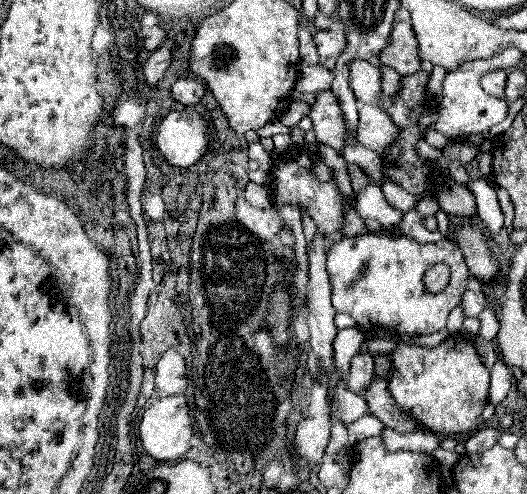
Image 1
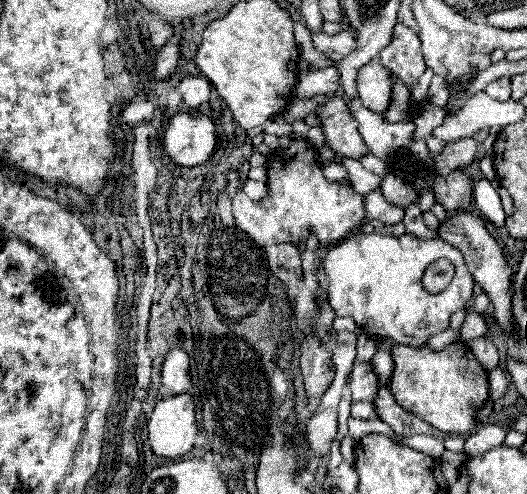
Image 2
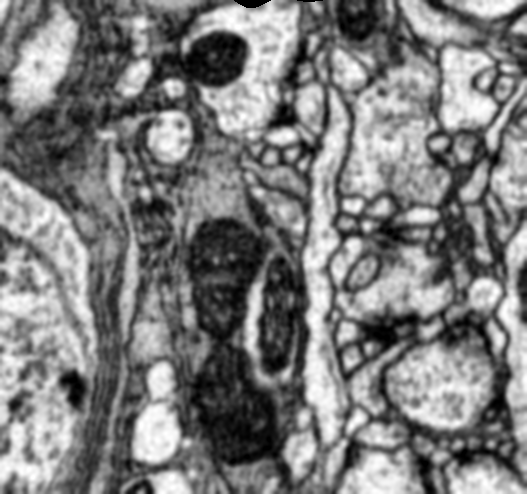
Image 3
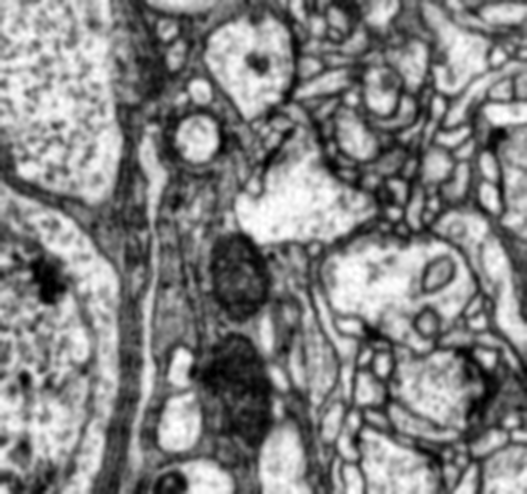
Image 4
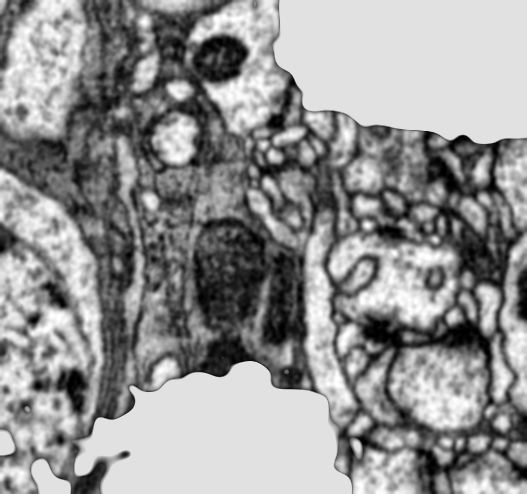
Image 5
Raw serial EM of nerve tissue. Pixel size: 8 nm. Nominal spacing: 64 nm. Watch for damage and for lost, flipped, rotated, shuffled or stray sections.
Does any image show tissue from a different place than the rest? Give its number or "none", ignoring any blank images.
none

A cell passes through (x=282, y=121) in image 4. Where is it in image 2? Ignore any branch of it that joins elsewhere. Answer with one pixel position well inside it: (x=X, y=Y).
(x=274, y=127)

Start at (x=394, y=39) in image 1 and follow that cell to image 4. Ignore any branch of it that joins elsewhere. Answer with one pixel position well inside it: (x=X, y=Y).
(x=413, y=61)

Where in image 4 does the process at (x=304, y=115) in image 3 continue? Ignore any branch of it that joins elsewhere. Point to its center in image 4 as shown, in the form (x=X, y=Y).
(x=353, y=137)

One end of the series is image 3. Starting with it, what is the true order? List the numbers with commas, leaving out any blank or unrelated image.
3, 5, 1, 2, 4

